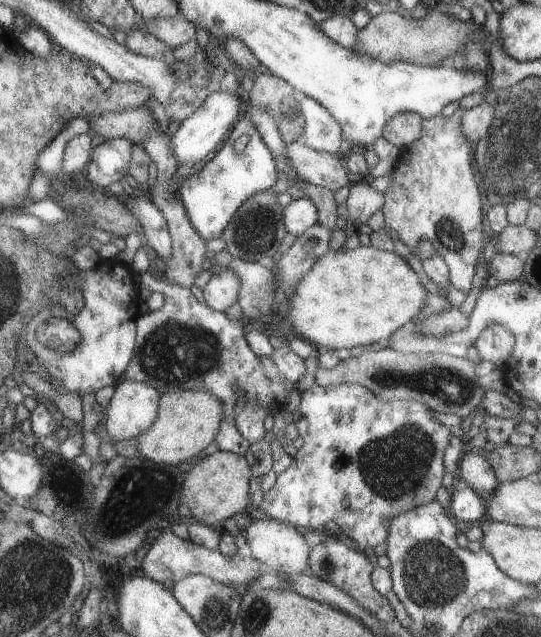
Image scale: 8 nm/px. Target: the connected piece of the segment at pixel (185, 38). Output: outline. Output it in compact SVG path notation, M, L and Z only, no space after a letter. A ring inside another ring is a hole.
M180 16L166 19L145 19L144 30L154 34L175 50L186 45L190 40L196 39L196 25L186 21Z

